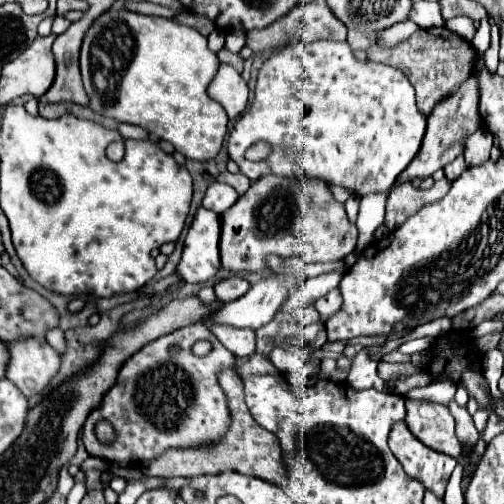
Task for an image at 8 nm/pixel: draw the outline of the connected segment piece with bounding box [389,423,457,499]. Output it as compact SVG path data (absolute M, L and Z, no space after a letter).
M405 423L393 425L389 435L389 447L409 477L417 479L425 485L425 489L433 491L439 499L443 499L447 481L457 465L457 459L427 449L427 445L413 437Z

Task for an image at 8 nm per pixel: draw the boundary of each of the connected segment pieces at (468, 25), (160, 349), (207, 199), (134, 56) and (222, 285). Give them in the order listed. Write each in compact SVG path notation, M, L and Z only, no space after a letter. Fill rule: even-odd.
M455 17L455 19L449 19L445 23L445 27L453 33L459 33L463 39L471 41L473 35L475 35L475 27L473 27L473 21L469 17Z
M187 325L187 327L175 329L173 333L147 343L121 365L117 383L105 393L99 407L95 407L89 413L89 417L83 425L83 433L81 433L87 453L103 459L107 463L113 463L113 461L125 463L127 461L127 463L143 465L147 461L157 459L167 449L195 449L195 447L205 447L205 445L217 443L219 439L223 439L223 435L227 433L227 429L231 425L231 413L227 409L227 395L225 395L223 387L219 385L219 373L225 369L235 369L235 355L229 353L227 349L223 349L221 341L209 329L203 329L203 325ZM201 339L211 341L213 351L205 357L195 357L191 347ZM171 345L179 345L181 353L171 355L169 353ZM99 419L109 419L113 429L117 431L117 437L111 445L101 445L95 437L93 429Z
M215 181L207 189L207 193L203 197L203 207L215 211L217 215L223 215L237 199L239 199L239 195L237 195L237 191L231 185L225 185L225 183L217 183Z
M125 9L105 11L99 15L85 33L81 45L81 75L89 95L89 107L99 115L147 129L151 135L169 141L175 151L193 161L215 159L227 135L229 117L225 109L207 93L217 69L219 59L207 47L207 37L203 37L197 29L179 25L171 19L137 15Z
M229 277L229 279L223 279L215 285L215 295L221 303L223 301L235 301L235 299L243 297L249 291L249 287L251 285L243 277Z

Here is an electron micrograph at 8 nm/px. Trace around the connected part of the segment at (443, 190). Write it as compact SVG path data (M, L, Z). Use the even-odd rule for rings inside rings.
M447 178L436 181L432 190L417 189L411 185L411 181L405 181L401 185L393 185L387 199L387 213L385 223L389 229L399 229L411 213L417 213L423 205L437 201L445 197L451 188L451 182Z

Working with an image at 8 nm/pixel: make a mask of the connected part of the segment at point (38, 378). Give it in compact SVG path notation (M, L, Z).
M29 337L15 341L9 351L11 359L5 377L13 381L25 397L39 395L59 373L61 357L47 345L45 339Z

